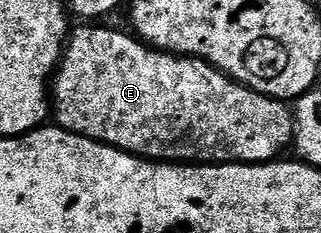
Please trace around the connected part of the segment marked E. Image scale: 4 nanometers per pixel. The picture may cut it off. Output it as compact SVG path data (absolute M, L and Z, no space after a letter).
M83 23L80 29L70 34L63 51L63 58L59 61L59 68L55 70L53 84L49 89L49 97L53 102L53 121L60 129L88 137L94 141L102 141L105 145L112 145L126 153L133 153L137 157L145 157L152 161L169 161L172 163L262 163L273 161L280 156L283 148L292 144L295 136L295 115L292 106L286 101L279 101L264 93L253 91L247 85L216 69L210 61L202 61L199 57L188 57L178 53L164 53L142 41L130 32L122 33L119 29L106 29L103 23Z

